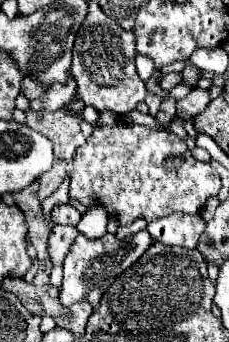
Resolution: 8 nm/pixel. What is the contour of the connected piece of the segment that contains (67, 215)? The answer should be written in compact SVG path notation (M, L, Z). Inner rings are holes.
M56 205L52 209L52 221L62 225L76 225L80 221L80 211L76 211L70 205Z

